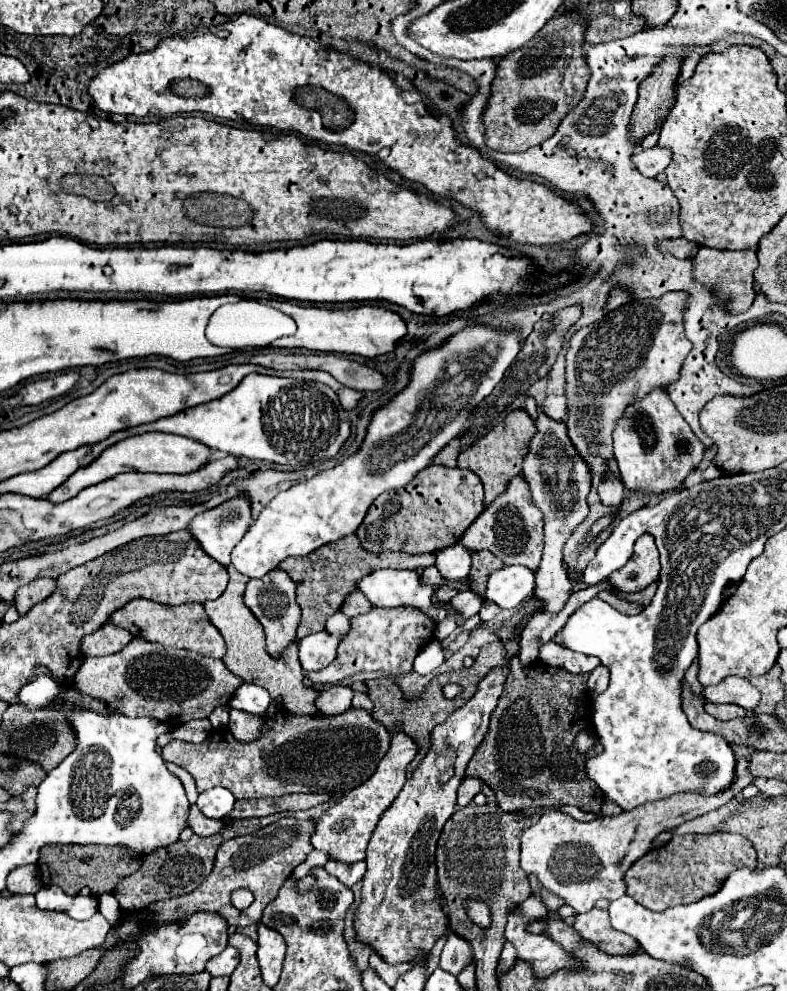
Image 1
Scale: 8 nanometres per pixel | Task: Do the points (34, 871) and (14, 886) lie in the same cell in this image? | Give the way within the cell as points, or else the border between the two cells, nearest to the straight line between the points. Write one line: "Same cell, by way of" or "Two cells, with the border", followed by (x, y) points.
Same cell, by way of (26, 882)

